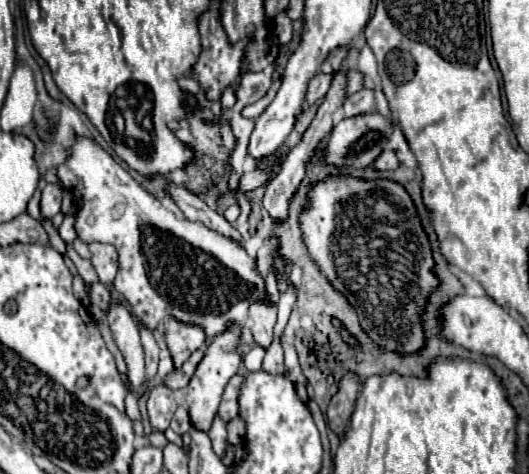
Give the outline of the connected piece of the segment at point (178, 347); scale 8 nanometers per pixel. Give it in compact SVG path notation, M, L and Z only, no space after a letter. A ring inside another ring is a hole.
M178 320L164 322L164 336L174 368L180 368L190 358L190 354L204 344L204 332L200 328L178 324Z

